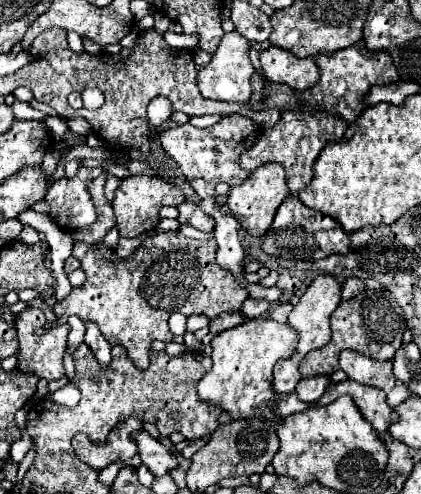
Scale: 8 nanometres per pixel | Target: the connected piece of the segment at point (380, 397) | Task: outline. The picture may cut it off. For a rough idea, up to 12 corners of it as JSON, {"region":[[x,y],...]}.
{"region":[[354,380],[330,384],[316,406],[348,394],[378,434],[384,434],[398,414],[380,388]]}

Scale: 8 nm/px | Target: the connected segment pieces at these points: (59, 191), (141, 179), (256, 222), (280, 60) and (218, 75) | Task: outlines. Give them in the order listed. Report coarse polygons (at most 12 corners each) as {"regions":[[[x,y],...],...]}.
{"regions":[[[104,168],[56,180],[46,202],[62,230],[96,220],[88,182]],[[146,174],[118,186],[112,208],[126,238],[160,222],[162,206],[178,206],[174,184]],[[268,162],[230,190],[228,208],[262,238],[286,196],[282,166]],[[270,46],[260,54],[262,74],[294,92],[318,82],[312,58],[300,60]],[[222,36],[198,72],[204,98],[248,102],[250,42]]]}

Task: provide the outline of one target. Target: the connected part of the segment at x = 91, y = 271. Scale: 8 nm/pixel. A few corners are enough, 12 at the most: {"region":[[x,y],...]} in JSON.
{"region":[[216,240],[74,244],[86,282],[54,304],[148,368],[174,312],[238,310]]}

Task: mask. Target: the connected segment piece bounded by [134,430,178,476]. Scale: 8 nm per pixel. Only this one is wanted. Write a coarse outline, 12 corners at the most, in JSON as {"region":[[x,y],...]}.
{"region":[[146,430],[134,436],[142,464],[164,476],[178,464],[176,456]]}

